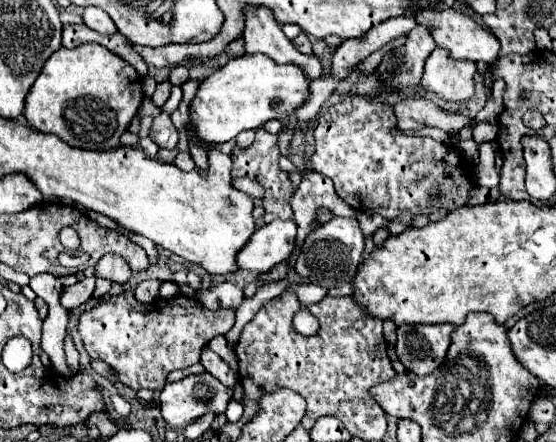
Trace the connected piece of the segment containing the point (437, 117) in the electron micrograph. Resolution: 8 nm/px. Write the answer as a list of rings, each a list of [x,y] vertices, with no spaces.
[[[424,97],[400,99],[394,105],[394,113],[398,119],[398,127],[404,133],[414,133],[414,131],[420,131],[428,125],[456,131],[456,129],[462,129],[462,127],[474,123],[468,115],[446,113],[436,103],[432,103],[430,99],[424,99]]]

